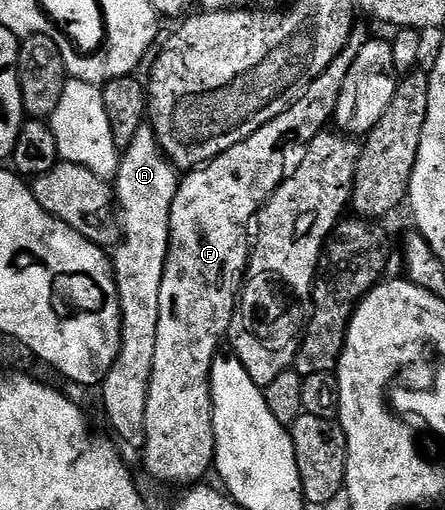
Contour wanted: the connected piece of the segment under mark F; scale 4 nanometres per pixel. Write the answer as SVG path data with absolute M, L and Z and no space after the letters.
M360 31L353 32L352 37L348 40L348 45L334 59L333 63L324 73L318 75L309 85L308 90L304 93L304 98L301 101L293 100L285 109L282 115L265 120L263 124L256 128L254 135L250 135L250 139L238 143L234 147L230 147L222 155L218 155L213 161L202 166L193 168L189 177L185 176L180 183L180 190L172 204L172 223L170 225L170 247L168 248L168 258L164 264L164 275L162 277L162 295L159 299L160 311L158 313L158 343L154 347L154 367L150 375L150 391L148 392L148 403L146 405L146 423L144 424L144 439L142 442L142 450L144 449L144 463L149 471L156 477L161 477L164 481L188 481L184 483L196 483L204 477L213 468L215 462L215 427L214 422L214 404L211 393L211 371L212 364L218 358L221 352L220 340L229 336L230 330L238 316L238 302L242 296L244 282L246 280L246 270L250 260L250 237L248 241L248 224L257 220L258 214L261 212L262 206L272 196L273 191L278 188L288 176L293 168L294 162L297 160L298 151L303 150L311 141L314 140L319 133L325 132L328 120L336 113L336 108L340 105L340 92L349 84L352 76L352 65L358 54L358 50L364 45L366 37L360 34Z

